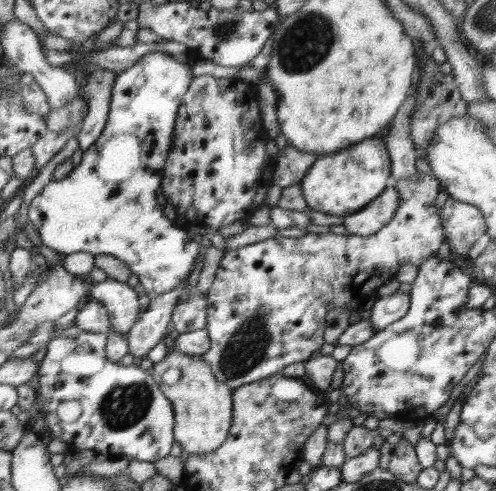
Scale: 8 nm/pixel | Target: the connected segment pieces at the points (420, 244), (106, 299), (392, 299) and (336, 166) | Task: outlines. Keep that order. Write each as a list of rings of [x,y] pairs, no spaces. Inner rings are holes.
[[[420,173],[412,180],[403,178],[392,184],[401,195],[400,205],[393,220],[378,233],[363,237],[348,233],[338,235],[330,231],[325,234],[308,233],[298,238],[281,237],[278,234],[274,238],[224,252],[214,281],[208,289],[206,329],[211,345],[201,354],[212,367],[218,382],[240,389],[262,378],[272,377],[288,365],[306,361],[312,352],[324,344],[324,312],[355,304],[360,295],[359,289],[370,278],[374,278],[376,292],[378,286],[395,278],[402,266],[414,264],[420,267],[430,256],[434,256],[445,241],[440,209],[434,205],[441,188],[438,179]]]
[[[109,277],[102,282],[95,282],[88,298],[99,300],[107,308],[114,332],[125,336],[137,324],[140,312],[138,296],[127,282]]]
[[[396,291],[390,295],[378,297],[370,310],[369,319],[375,332],[402,318],[408,312],[409,304],[409,293]]]
[[[378,136],[357,142],[346,150],[322,154],[299,183],[308,208],[343,217],[364,208],[384,192],[391,178],[390,159],[386,144]]]

